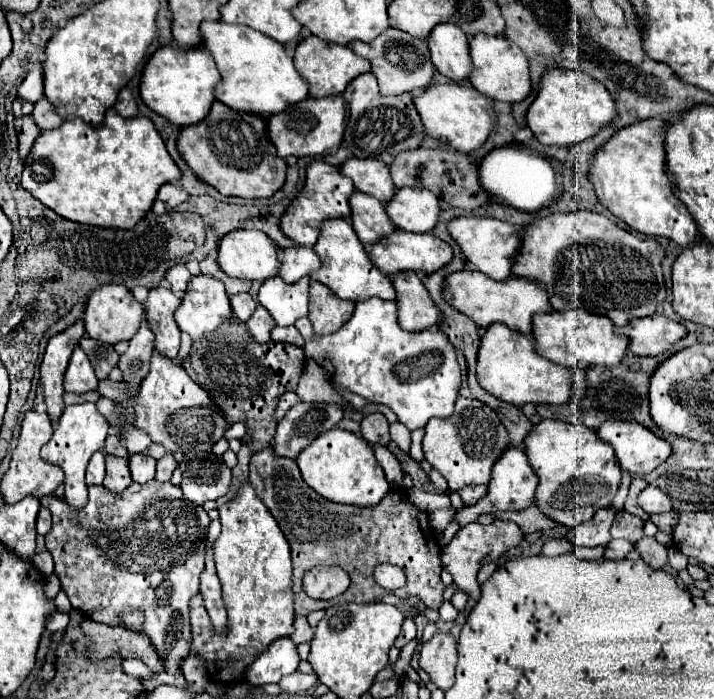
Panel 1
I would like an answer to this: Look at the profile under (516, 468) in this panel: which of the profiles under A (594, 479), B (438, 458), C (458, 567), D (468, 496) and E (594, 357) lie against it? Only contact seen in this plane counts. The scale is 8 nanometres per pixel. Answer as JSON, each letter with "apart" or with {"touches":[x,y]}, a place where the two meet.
{"A":{"touches":[534,472]},"B":{"touches":[495,462]},"C":{"touches":[468,523]},"D":{"touches":[479,498]},"E":"apart"}

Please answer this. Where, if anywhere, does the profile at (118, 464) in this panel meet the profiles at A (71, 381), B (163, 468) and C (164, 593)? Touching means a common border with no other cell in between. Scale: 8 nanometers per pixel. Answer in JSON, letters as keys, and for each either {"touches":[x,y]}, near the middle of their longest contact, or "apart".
{"A":"apart","B":"apart","C":{"touches":[112,490]}}

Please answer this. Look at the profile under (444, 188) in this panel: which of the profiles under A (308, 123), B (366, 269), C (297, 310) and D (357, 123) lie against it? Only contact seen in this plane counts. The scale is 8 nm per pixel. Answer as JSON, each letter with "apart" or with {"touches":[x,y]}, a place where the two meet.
{"A":"apart","B":"apart","C":"apart","D":{"touches":[403,152]}}

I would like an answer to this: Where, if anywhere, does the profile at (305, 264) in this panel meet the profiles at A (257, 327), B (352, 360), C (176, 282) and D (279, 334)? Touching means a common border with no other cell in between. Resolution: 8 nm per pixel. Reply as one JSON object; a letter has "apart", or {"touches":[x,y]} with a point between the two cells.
{"A":"apart","B":"apart","C":"apart","D":"apart"}

